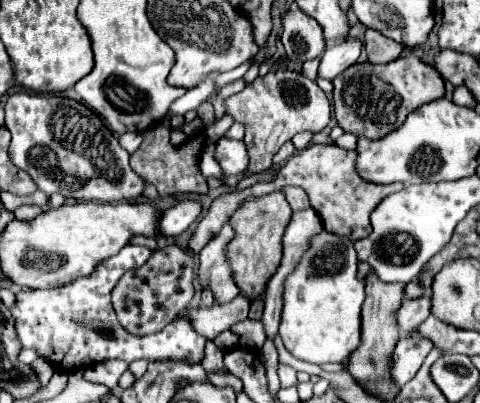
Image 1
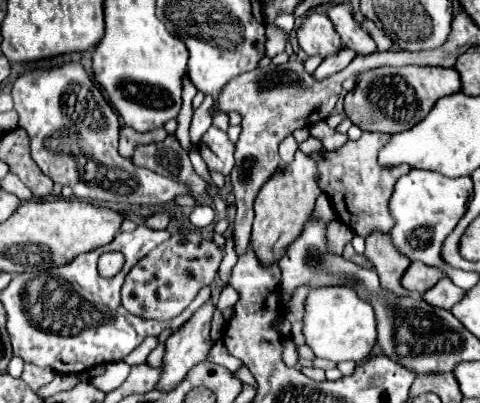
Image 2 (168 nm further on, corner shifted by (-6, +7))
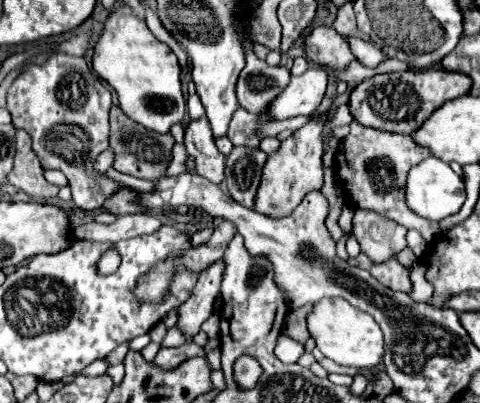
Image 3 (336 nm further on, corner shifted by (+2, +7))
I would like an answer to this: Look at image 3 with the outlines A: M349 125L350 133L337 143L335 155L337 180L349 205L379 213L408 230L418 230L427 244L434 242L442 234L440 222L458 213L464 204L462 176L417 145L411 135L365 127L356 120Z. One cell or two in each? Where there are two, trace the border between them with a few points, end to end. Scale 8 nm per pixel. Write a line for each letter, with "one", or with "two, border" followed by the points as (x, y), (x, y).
A: two, border (432, 156), (422, 159), (407, 173), (404, 199), (414, 212), (427, 220), (439, 222)

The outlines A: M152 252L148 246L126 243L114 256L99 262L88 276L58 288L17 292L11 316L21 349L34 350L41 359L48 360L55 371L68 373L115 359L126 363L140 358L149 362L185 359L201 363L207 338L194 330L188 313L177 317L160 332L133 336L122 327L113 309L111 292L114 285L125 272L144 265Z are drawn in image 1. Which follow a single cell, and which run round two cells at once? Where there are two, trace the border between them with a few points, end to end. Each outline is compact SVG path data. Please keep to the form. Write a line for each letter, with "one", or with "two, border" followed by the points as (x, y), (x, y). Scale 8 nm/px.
A: one

